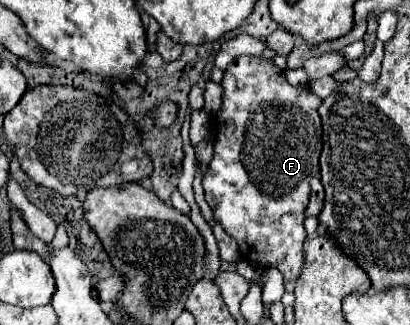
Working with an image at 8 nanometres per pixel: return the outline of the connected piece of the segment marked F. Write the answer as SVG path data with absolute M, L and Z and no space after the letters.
M237 57L235 63L231 63L225 71L225 77L221 81L223 85L223 105L221 109L217 111L217 115L211 119L213 123L213 133L215 133L215 155L209 163L209 169L207 173L203 175L203 189L205 189L205 201L211 205L213 213L215 213L215 219L223 225L223 229L227 231L227 235L231 235L237 245L239 245L239 251L243 255L243 259L247 259L249 263L261 267L261 269L267 269L267 267L275 267L281 271L285 283L289 281L295 281L299 277L299 271L301 271L301 263L303 263L303 243L305 243L305 229L303 229L303 211L307 207L307 201L309 201L309 181L311 177L319 175L319 153L321 153L321 117L319 117L319 105L321 105L321 99L309 89L309 87L293 87L287 83L285 75L281 69L273 67L271 61L263 59L263 57Z

